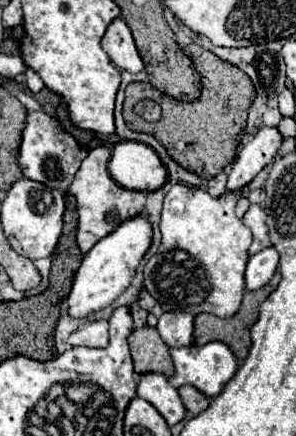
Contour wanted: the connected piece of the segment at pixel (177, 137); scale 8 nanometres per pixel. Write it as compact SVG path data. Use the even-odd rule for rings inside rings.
M196 43L186 45L182 51L184 51L184 55L190 57L192 65L200 73L200 81L202 81L200 97L192 103L184 103L184 101L170 99L168 95L162 95L150 83L136 81L126 87L122 115L124 115L126 125L132 131L142 131L142 133L154 135L166 147L168 155L178 165L196 173L198 177L212 179L228 163L234 161L236 147L238 147L242 133L244 133L244 127L246 127L246 115L248 115L248 109L254 101L256 91L254 91L250 77L244 71L240 71L232 63L218 59L214 53L198 47ZM140 99L152 99L162 107L162 117L156 123L148 123L132 111L134 103Z

